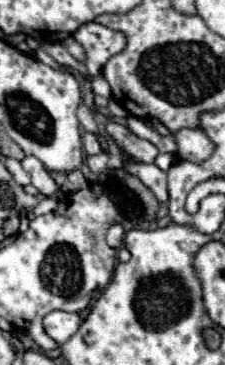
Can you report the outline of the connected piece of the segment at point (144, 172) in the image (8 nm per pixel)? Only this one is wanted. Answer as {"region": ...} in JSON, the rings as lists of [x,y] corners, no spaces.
{"region":[[[128,162],[124,164],[124,168],[138,176],[150,190],[152,194],[158,198],[158,202],[168,202],[168,182],[166,182],[166,172],[160,170],[156,164],[136,164],[136,162]]]}

